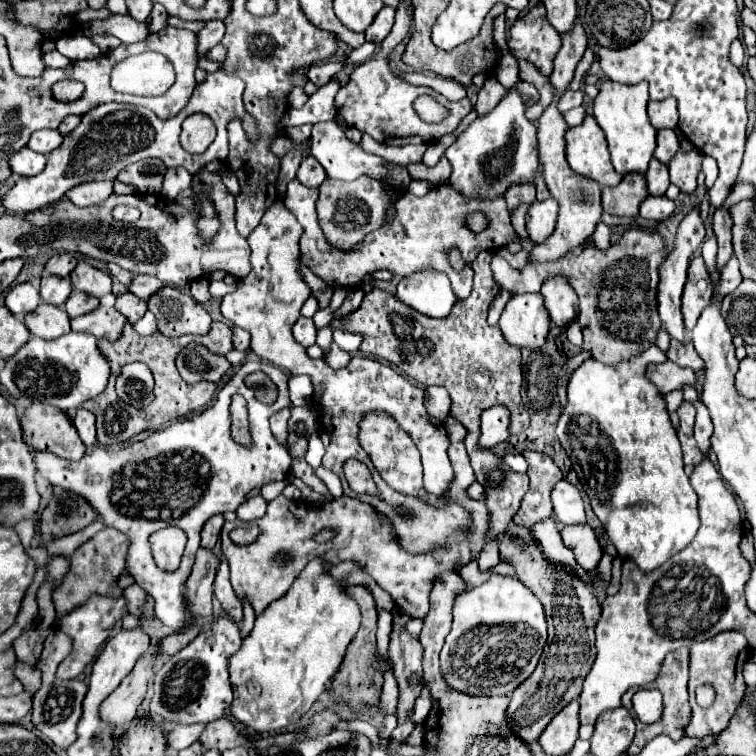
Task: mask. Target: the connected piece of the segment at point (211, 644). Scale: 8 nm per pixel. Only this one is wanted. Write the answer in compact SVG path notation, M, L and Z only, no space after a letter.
M216 618L212 630L200 632L186 648L158 666L148 704L150 718L166 724L208 724L222 718L224 710L232 704L228 660L240 650L240 644L240 628L230 618Z

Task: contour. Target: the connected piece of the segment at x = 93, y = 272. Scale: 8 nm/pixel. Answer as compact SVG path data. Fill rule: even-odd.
M80 260L78 266L72 270L70 282L72 282L72 286L76 290L80 290L84 294L90 294L94 298L102 298L102 296L112 292L112 278L110 278L110 274L90 266L84 260Z

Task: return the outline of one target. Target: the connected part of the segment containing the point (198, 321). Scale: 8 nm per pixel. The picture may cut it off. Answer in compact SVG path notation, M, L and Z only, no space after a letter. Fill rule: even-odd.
M164 286L156 296L150 296L148 310L154 312L158 330L164 336L178 338L182 334L206 334L210 328L210 314L202 304L172 286Z

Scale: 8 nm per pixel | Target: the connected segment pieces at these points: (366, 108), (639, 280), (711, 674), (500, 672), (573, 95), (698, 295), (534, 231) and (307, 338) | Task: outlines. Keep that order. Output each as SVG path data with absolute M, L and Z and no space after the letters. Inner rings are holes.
M400 2L396 8L396 22L392 32L384 38L384 42L380 44L380 52L374 54L370 60L366 60L364 64L356 66L352 76L350 76L350 84L340 88L340 92L336 94L336 110L338 114L346 120L348 126L358 128L368 132L376 142L380 144L388 144L388 146L406 146L406 144L428 144L430 140L438 140L444 134L456 130L456 126L462 122L462 118L472 110L472 102L470 98L462 98L458 102L450 102L446 100L442 94L434 92L432 88L422 86L412 86L404 80L400 80L388 66L388 54L394 52L394 48L412 32L412 4L404 4ZM418 96L432 96L436 102L444 104L444 108L448 108L448 116L442 122L436 124L428 124L424 122L412 102Z
M636 230L626 232L618 244L608 250L584 248L576 256L566 256L556 262L526 266L522 272L514 270L500 254L492 256L494 280L508 292L537 293L544 281L558 272L566 278L580 298L578 322L584 334L584 350L604 364L616 364L626 360L650 344L654 344L656 334L662 330L656 302L656 282L658 268L664 262L668 248L658 234L642 234Z
M720 632L718 636L712 636L712 640L692 644L692 648L690 648L690 682L688 682L692 716L690 716L690 726L686 728L688 738L716 736L726 728L738 702L744 698L746 684L742 678L742 666L748 660L748 654L750 654L750 644L748 644L746 636L740 636L740 632ZM706 682L716 688L716 702L712 708L704 710L696 704L694 690Z
M492 576L454 604L452 630L440 652L448 686L470 696L502 696L518 688L536 668L546 644L546 618L538 598L514 578Z
M568 90L564 96L562 96L562 100L560 100L560 108L562 108L562 112L568 112L570 108L576 108L576 106L580 106L582 104L582 92L578 90L578 92L572 92L572 90Z
M694 256L688 268L688 282L682 292L682 318L686 330L692 330L704 304L708 304L712 296L712 278L708 268L704 266L702 256Z
M548 198L544 202L534 202L528 208L526 216L526 230L534 242L544 242L556 228L558 218L558 204L554 198Z
M300 318L300 320L294 324L294 338L296 338L304 348L308 348L308 346L312 346L312 344L316 342L316 334L318 334L318 330L316 330L312 318Z

